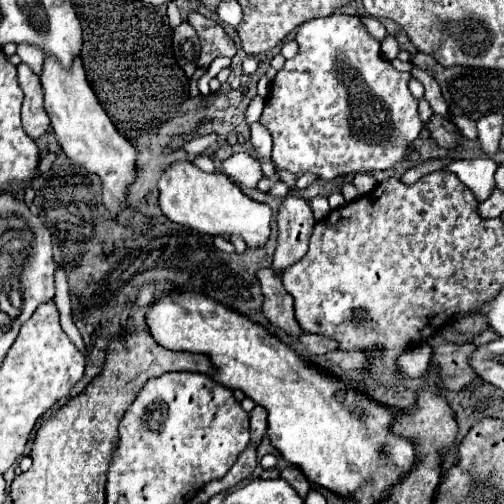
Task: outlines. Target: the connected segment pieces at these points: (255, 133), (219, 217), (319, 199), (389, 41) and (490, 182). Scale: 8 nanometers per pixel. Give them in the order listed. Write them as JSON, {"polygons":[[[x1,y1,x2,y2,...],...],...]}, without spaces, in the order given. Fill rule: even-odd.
{"polygons":[[[254,122,250,126,250,130,252,130,252,144,254,144,256,154,258,154,258,160,262,164,264,176,266,178,272,178,276,174,274,164,272,164,272,158,270,158,270,152,272,152,272,136,270,136,270,132,266,130,266,126,262,122]],[[176,160,158,180,158,204,162,214,202,234,240,234,250,248,260,248,270,238,272,210,268,204,250,200,222,172,204,172,188,160]],[[314,196,310,200,310,206,312,206,312,212,314,212,314,218,320,220,322,216,326,216,330,212,330,206,328,206,328,200,324,196]],[[386,36,380,44,380,52,384,54,386,60,394,60,396,54,398,54,398,42,392,36]],[[478,158,478,160,452,160,444,166,444,170,456,174,478,198,488,198,496,190,496,174,498,164,490,158]]]}

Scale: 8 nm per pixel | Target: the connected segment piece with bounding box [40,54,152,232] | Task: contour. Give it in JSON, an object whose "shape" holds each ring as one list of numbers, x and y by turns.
{"shape":[[46,54,42,74,40,74,40,84,42,84,42,94,44,94,44,110,52,122,54,134,56,134,64,154,74,164,100,176,102,186,104,186,104,204,122,224,128,224,134,230,146,232,150,228,152,220,148,220,140,212,130,212,124,204,124,194,126,194,128,186,132,186,136,176,138,176,136,164,134,164,136,162,136,150,114,128,112,120,104,112,104,108,98,104,96,94,92,92,88,80,86,80,82,58,76,56,74,66,64,68,56,58]]}

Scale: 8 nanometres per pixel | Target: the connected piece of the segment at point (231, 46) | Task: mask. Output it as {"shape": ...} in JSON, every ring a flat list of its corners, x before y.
{"shape":[[190,12,188,22,198,32,200,46,202,46,202,52,198,58,198,68,208,68,210,62,218,56,234,56,236,54,234,40,224,32,224,28,220,24,202,16,200,12]]}

